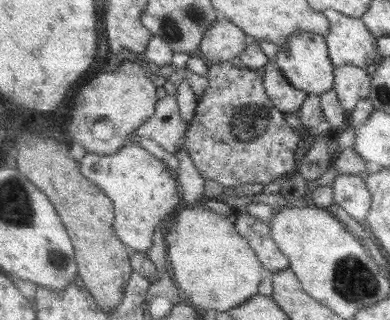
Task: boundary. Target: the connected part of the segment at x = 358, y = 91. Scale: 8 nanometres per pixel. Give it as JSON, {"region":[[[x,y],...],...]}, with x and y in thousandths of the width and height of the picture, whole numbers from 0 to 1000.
{"region":[[[882,203],[862,209],[854,238],[854,278],[882,344],[908,344],[918,316],[946,297],[951,238],[944,238],[933,216],[905,203]]]}

